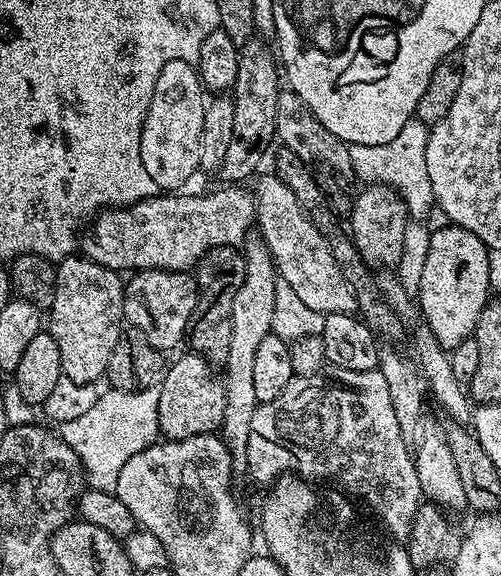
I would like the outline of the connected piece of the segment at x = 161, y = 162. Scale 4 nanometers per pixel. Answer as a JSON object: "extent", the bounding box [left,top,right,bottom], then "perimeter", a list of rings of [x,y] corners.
{"extent":[140,60,206,190],"perimeter":[[[184,60],[166,62],[150,98],[140,138],[140,158],[146,174],[160,190],[180,190],[200,168],[198,142],[202,142],[206,89],[199,71]]]}

